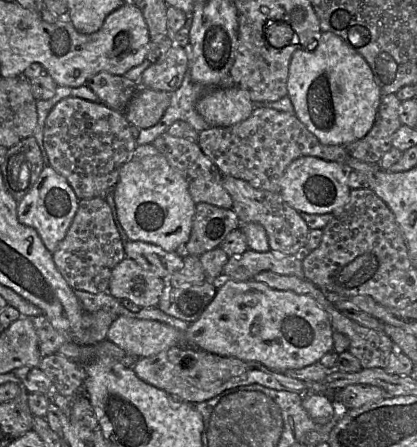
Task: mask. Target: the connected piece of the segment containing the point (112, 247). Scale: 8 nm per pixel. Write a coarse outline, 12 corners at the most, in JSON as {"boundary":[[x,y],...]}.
{"boundary":[[79,200],[52,256],[73,290],[108,292],[126,256],[110,206]]}

